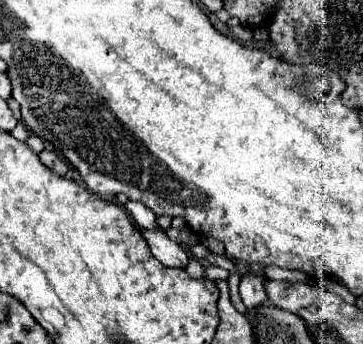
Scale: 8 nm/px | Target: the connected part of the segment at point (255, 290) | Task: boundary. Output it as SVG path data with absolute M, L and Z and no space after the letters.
M253 275L241 277L239 295L241 295L241 301L245 303L247 309L255 309L255 307L259 307L261 303L267 301L267 295L263 291L263 281L265 281L263 275L259 275L259 277L253 277Z

